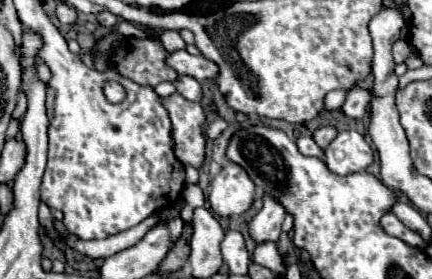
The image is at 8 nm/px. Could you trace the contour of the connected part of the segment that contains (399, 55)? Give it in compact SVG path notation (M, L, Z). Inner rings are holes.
M398 41L398 43L394 45L394 49L392 49L394 63L396 63L396 65L398 65L398 63L404 63L404 59L406 59L410 53L412 53L410 43L408 43L408 41Z

